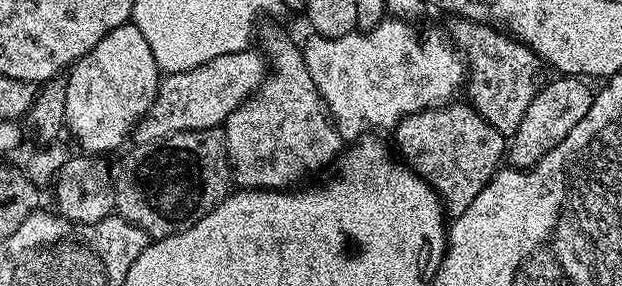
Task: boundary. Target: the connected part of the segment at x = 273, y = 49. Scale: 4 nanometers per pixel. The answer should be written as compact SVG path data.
M279 28L272 32L262 32L257 36L257 48L265 57L269 71L263 85L229 116L221 131L223 140L227 143L227 161L231 163L231 175L240 189L291 190L304 183L303 176L321 171L326 164L334 165L337 157L344 151L345 140L335 127L317 86L313 86L313 78L303 61L302 47L298 43L295 45L294 38Z

